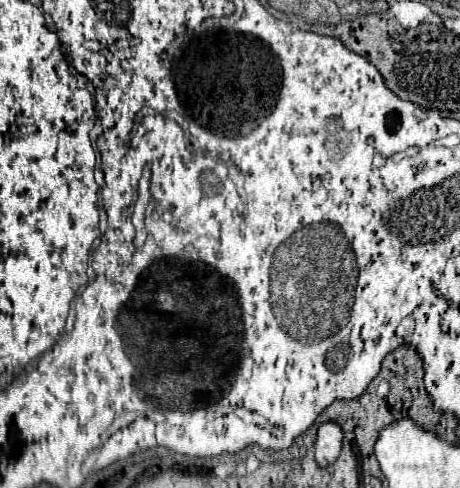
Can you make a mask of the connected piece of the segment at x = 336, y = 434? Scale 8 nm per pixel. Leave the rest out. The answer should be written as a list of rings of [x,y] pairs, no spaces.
[[[323,423],[317,431],[317,441],[315,441],[315,459],[321,467],[327,467],[329,463],[333,463],[339,453],[341,453],[341,445],[343,445],[343,429],[335,423]]]

